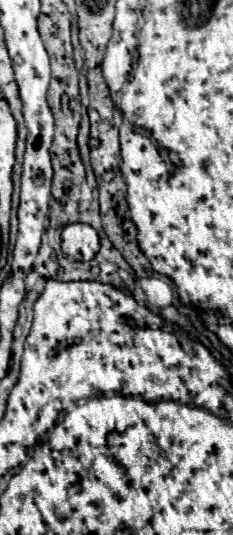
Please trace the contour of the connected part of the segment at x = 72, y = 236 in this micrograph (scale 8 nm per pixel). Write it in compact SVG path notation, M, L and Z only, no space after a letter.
M70 223L62 231L62 251L78 261L90 261L100 249L98 233L88 223Z

